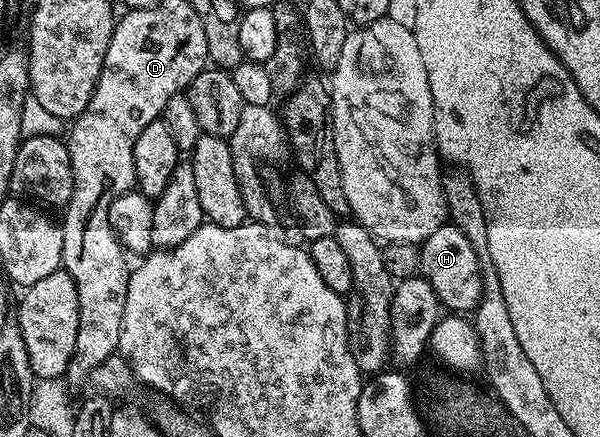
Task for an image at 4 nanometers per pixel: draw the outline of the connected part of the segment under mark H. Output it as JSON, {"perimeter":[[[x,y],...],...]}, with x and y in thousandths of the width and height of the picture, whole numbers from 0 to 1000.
{"perimeter":[[[743,506],[717,542],[698,558],[700,618],[698,627],[717,643],[717,661],[730,670],[735,705],[753,716],[787,716],[800,693],[807,668],[807,645],[800,622],[800,593],[793,586],[790,561],[777,551],[777,533],[763,524],[750,506]]]}

